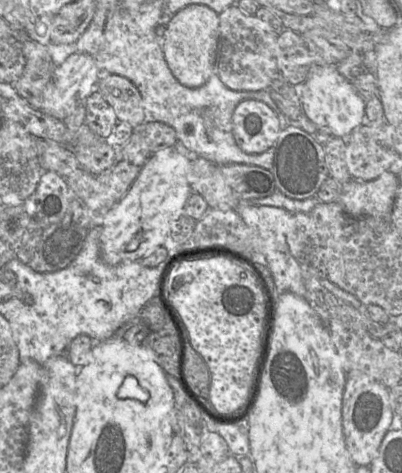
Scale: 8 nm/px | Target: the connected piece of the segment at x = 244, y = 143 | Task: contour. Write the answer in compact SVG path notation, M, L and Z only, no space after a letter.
M254 99L243 100L236 106L232 131L237 145L248 154L260 154L274 147L281 132L271 107Z

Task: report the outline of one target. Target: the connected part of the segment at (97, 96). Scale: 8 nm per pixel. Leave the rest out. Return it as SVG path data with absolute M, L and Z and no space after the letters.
M93 91L86 100L85 124L100 138L110 142L118 119L113 108L99 91Z

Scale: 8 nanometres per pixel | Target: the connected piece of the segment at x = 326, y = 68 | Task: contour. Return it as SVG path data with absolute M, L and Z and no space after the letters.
M314 65L306 80L301 98L302 113L317 127L328 128L332 136L347 137L362 125L366 100L351 82L339 73L336 65Z

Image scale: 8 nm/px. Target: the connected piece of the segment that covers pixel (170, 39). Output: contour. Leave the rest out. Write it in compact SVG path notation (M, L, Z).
M192 4L172 16L162 45L164 58L175 78L184 86L203 86L216 72L219 50L219 14L204 4Z

